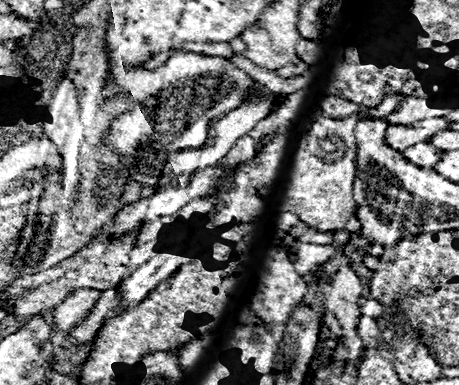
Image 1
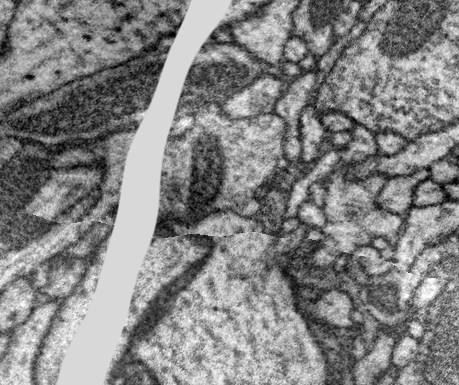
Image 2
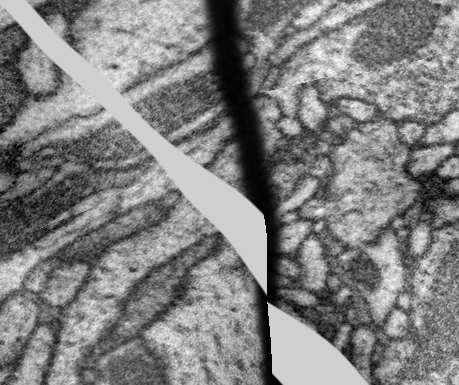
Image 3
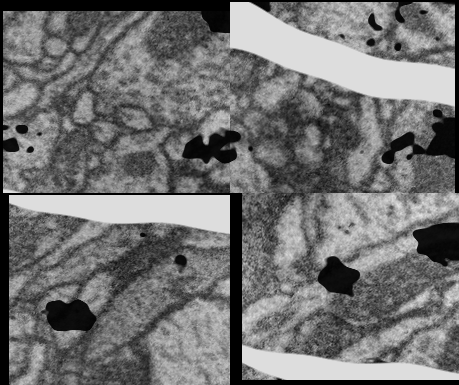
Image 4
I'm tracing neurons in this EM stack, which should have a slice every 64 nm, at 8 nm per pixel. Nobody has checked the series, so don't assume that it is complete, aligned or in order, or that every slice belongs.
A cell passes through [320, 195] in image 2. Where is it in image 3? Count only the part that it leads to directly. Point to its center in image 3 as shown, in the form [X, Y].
[321, 168]

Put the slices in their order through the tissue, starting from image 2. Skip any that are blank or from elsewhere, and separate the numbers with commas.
2, 3, 4, 1

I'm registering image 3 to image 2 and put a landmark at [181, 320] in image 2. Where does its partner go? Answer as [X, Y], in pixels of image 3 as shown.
[176, 307]

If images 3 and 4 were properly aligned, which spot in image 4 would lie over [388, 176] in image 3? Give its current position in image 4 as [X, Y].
[152, 186]

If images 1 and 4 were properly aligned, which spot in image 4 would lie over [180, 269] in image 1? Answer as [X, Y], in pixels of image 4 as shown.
[157, 262]

